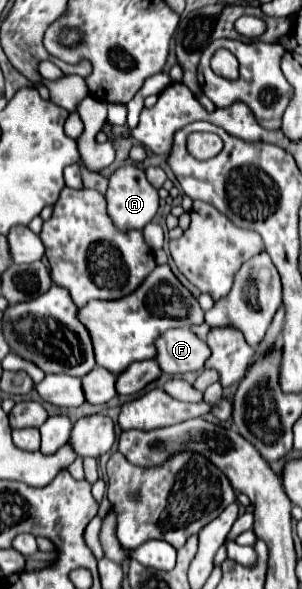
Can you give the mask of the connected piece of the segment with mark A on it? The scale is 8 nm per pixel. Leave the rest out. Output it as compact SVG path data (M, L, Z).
M124 165L110 177L110 185L106 191L106 203L108 203L108 215L112 223L124 233L128 233L134 229L144 229L154 219L158 211L158 193L146 181L144 169L138 169L134 165Z

